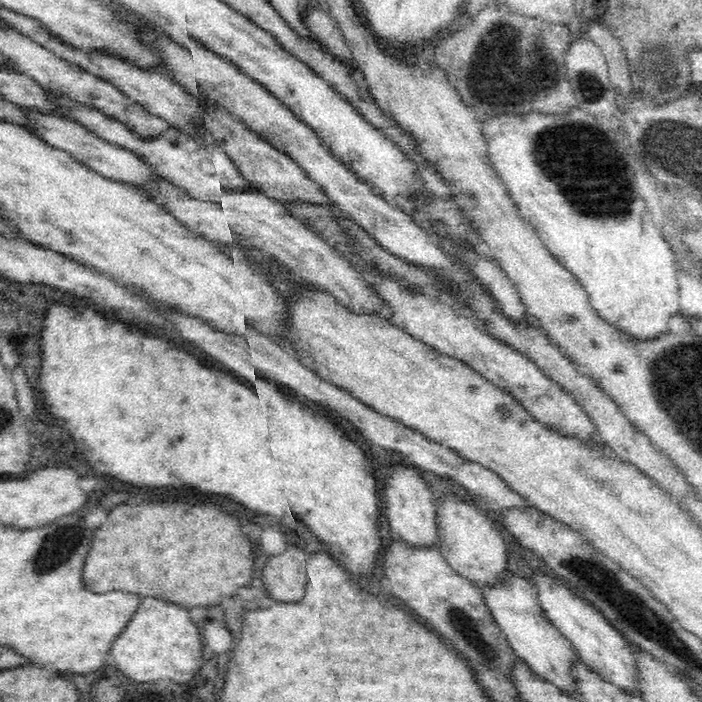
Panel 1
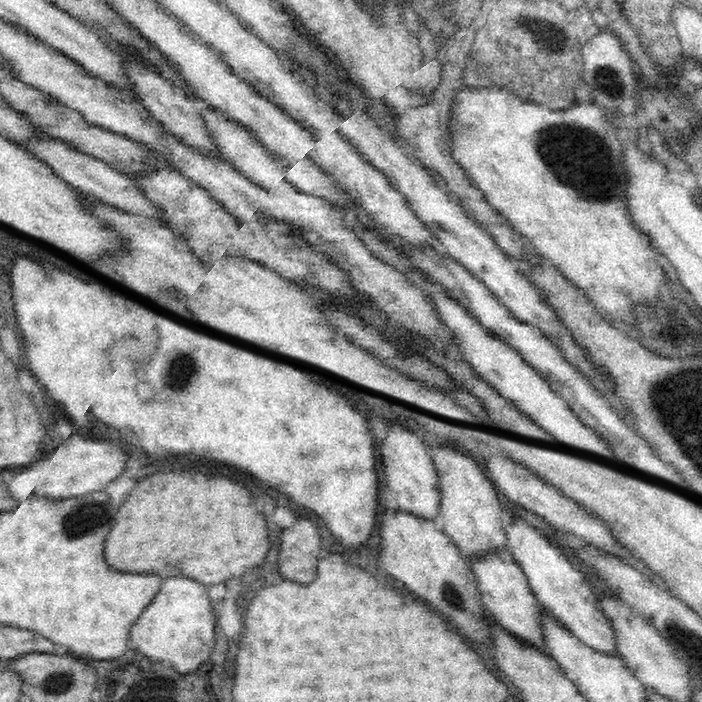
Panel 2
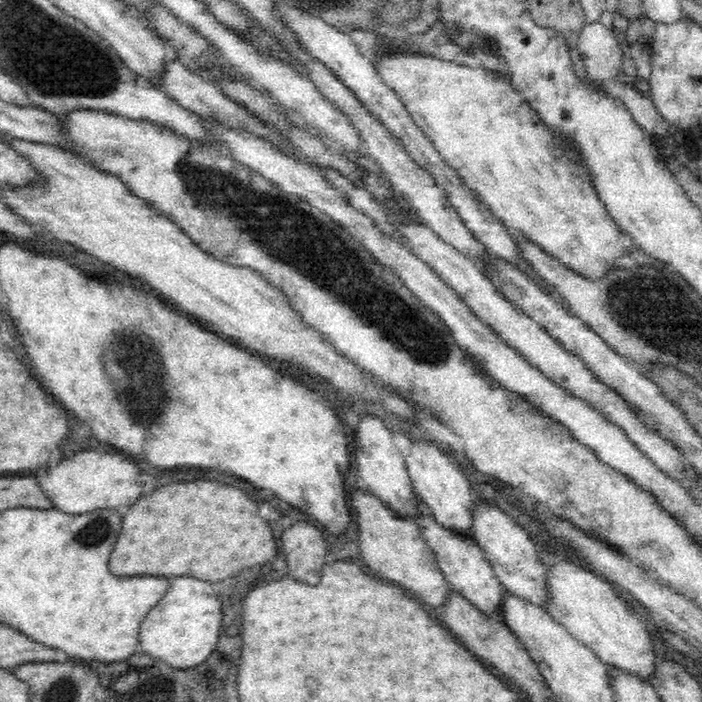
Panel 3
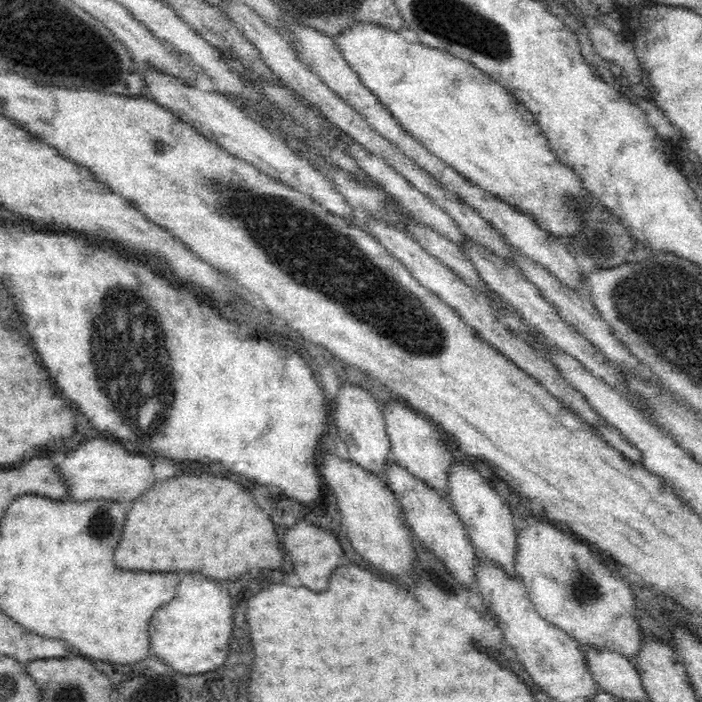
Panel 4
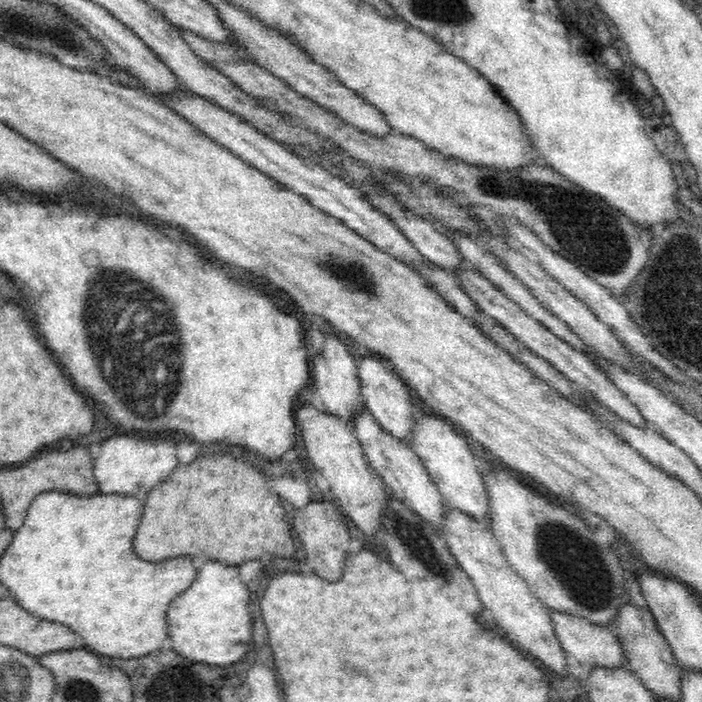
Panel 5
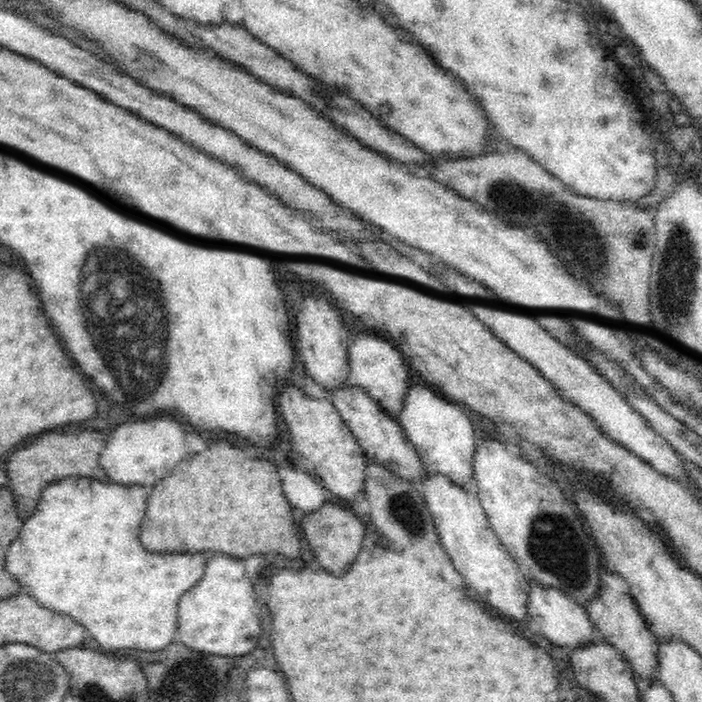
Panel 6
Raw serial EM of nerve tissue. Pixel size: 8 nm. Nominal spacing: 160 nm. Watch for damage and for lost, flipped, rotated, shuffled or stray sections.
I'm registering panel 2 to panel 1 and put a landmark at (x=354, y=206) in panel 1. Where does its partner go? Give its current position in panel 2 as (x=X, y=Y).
(x=357, y=217)

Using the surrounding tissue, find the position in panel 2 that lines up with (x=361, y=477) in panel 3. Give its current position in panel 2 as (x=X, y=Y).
(x=370, y=456)

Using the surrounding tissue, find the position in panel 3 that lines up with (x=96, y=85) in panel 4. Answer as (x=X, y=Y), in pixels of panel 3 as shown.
(x=94, y=91)

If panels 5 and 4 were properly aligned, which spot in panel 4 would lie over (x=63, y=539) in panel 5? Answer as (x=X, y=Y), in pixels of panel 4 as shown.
(x=57, y=540)

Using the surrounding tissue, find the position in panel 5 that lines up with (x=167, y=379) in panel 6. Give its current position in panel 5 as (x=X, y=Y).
(x=173, y=382)

